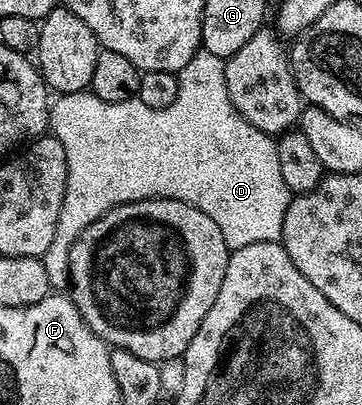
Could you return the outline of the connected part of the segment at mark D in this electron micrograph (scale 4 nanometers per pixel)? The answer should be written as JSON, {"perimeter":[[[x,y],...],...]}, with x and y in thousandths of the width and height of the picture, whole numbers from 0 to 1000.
{"perimeter":[[[555,121],[530,141],[530,153],[519,156],[500,173],[489,193],[492,232],[486,235],[486,244],[475,244],[475,254],[450,269],[398,264],[398,254],[387,254],[376,244],[354,249],[290,249],[262,235],[257,225],[174,230],[146,242],[138,264],[133,319],[155,343],[166,343],[166,353],[177,363],[188,432],[182,435],[182,469],[177,472],[177,511],[166,511],[166,541],[155,541],[155,580],[144,580],[144,600],[135,605],[133,620],[122,620],[122,630],[116,632],[122,672],[133,677],[133,699],[141,716],[171,719],[191,706],[193,622],[210,600],[210,590],[246,556],[265,551],[265,541],[287,533],[301,516],[315,516],[320,509],[340,506],[343,501],[395,496],[412,486],[461,486],[464,491],[486,491],[489,496],[514,496],[530,511],[541,511],[541,521],[564,521],[564,531],[575,531],[575,541],[586,541],[586,551],[597,551],[597,560],[608,560],[608,580],[619,580],[624,612],[638,620],[663,610],[685,610],[685,600],[776,598],[785,531],[801,509],[807,479],[796,452],[785,452],[785,440],[779,440],[773,425],[773,383],[768,380],[765,346],[749,331],[696,314],[696,304],[685,304],[685,294],[674,294],[674,284],[663,284],[663,274],[641,254],[641,244],[630,235],[624,158],[616,143]]]}

